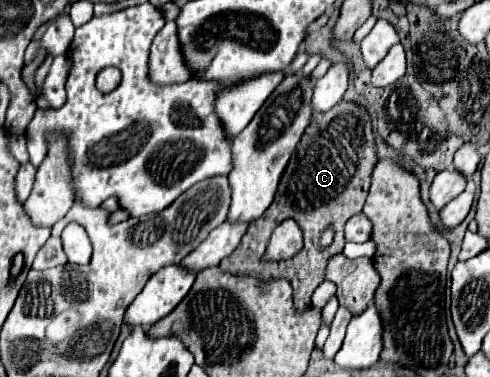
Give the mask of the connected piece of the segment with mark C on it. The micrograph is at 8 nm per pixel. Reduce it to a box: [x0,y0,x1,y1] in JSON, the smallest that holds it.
[221,101,375,311]

